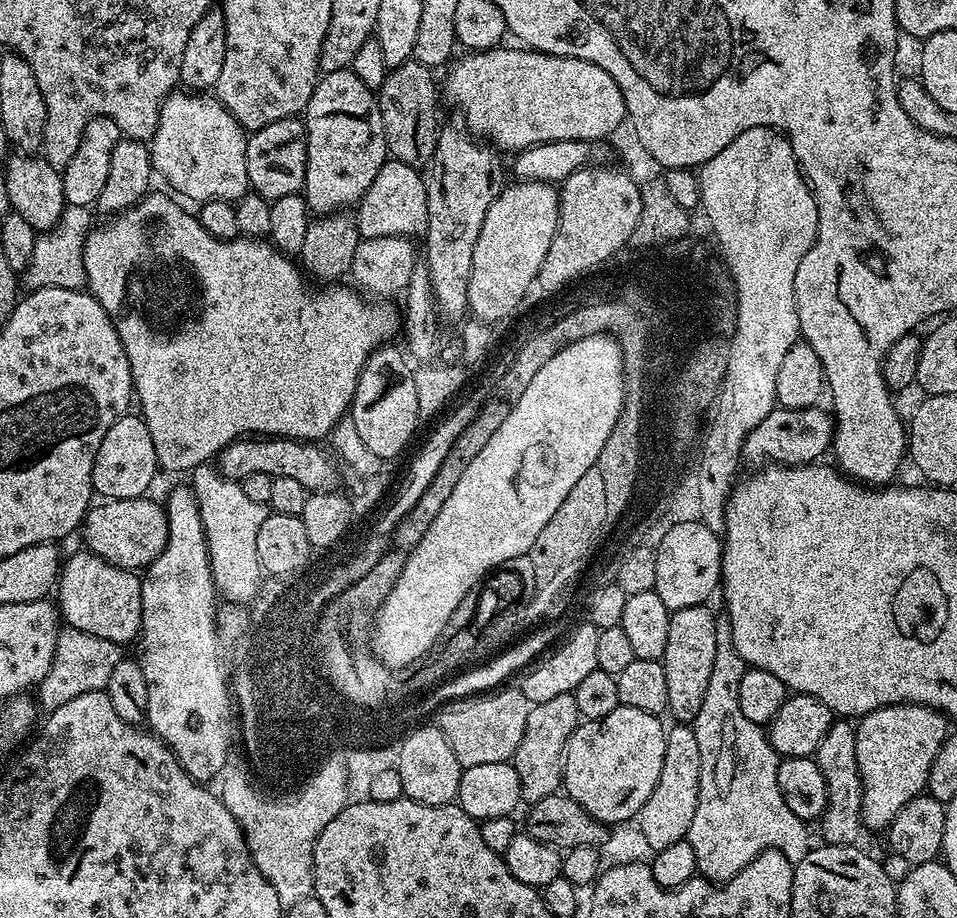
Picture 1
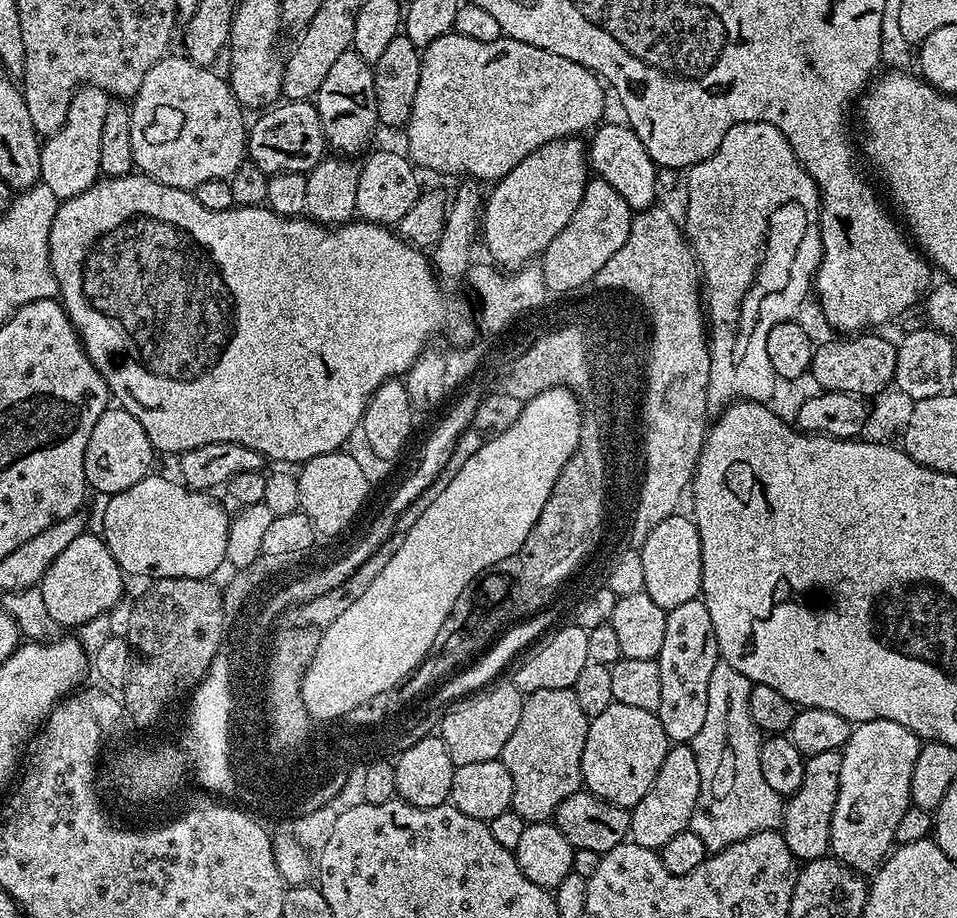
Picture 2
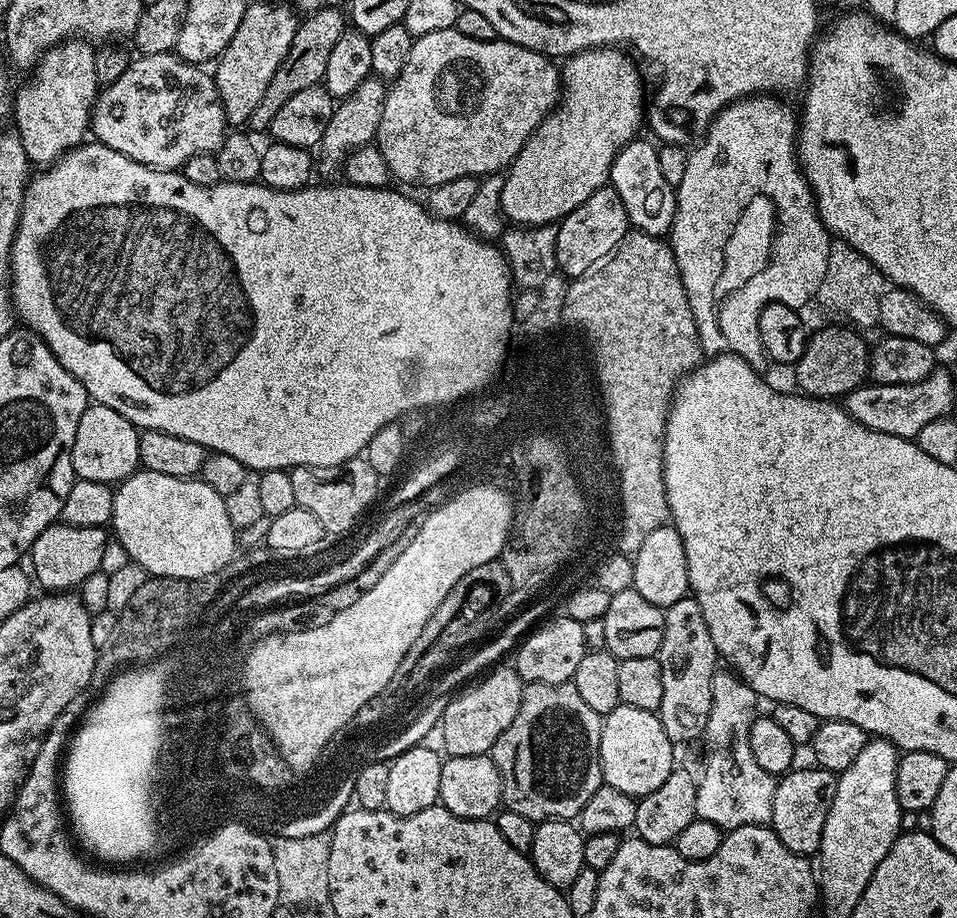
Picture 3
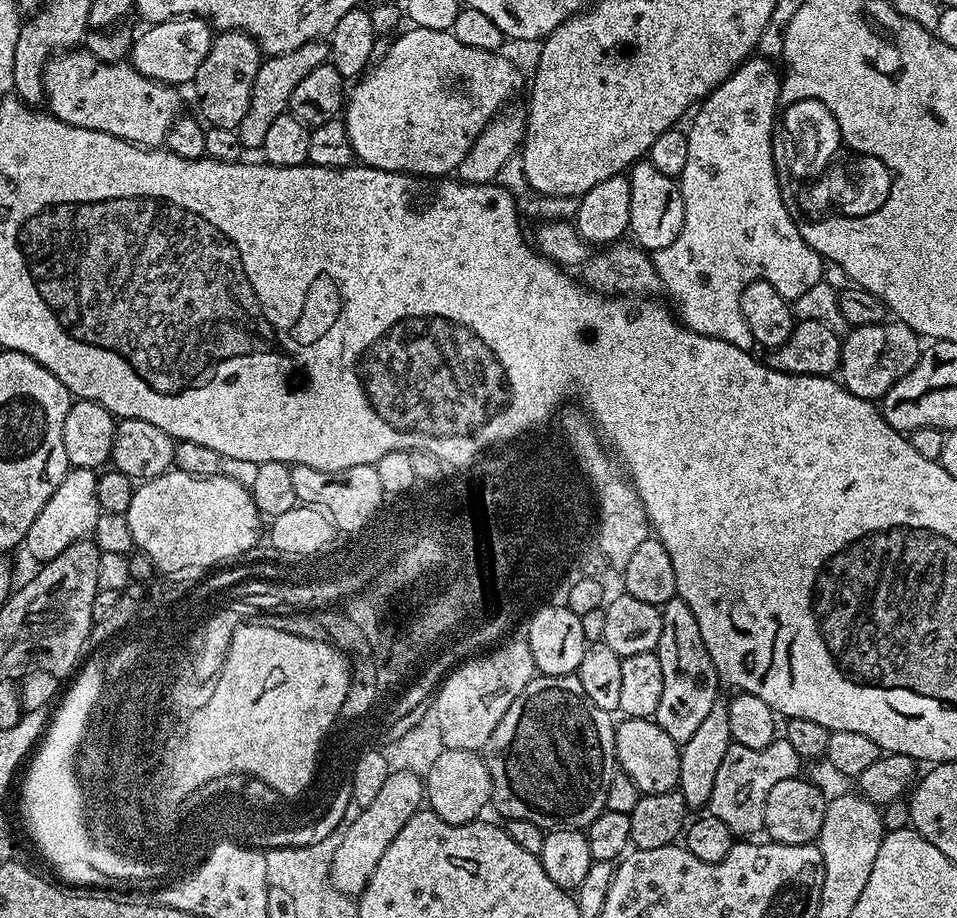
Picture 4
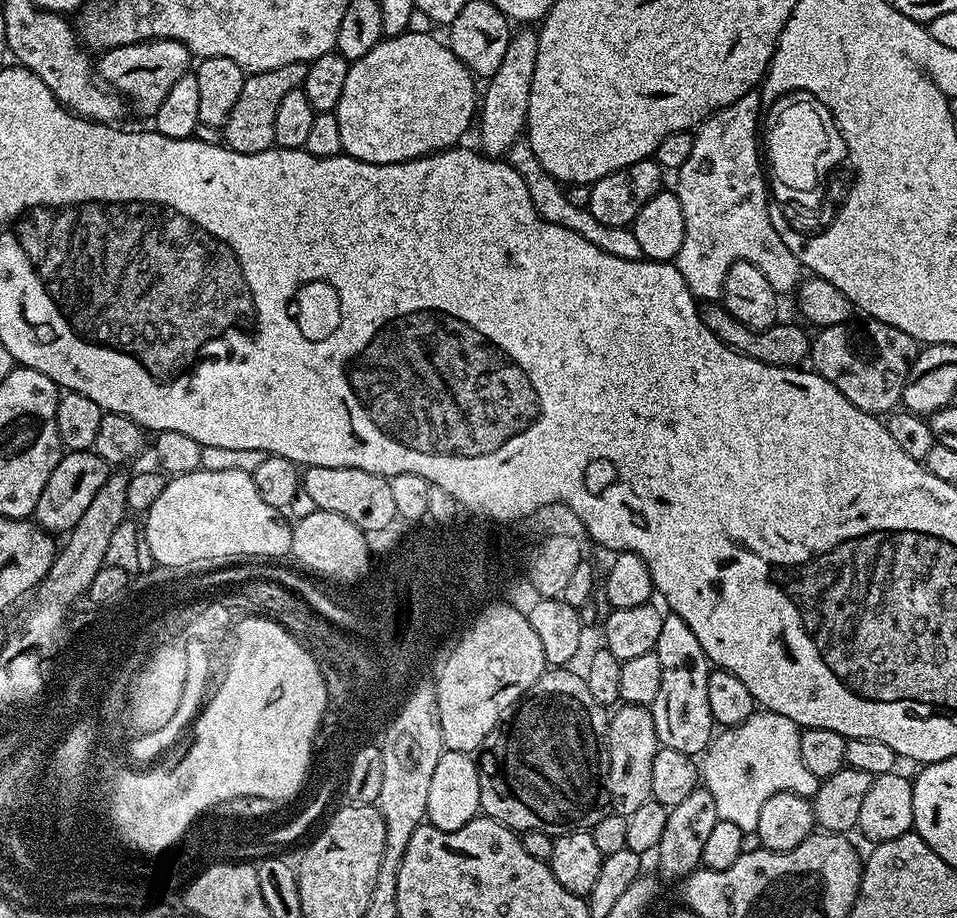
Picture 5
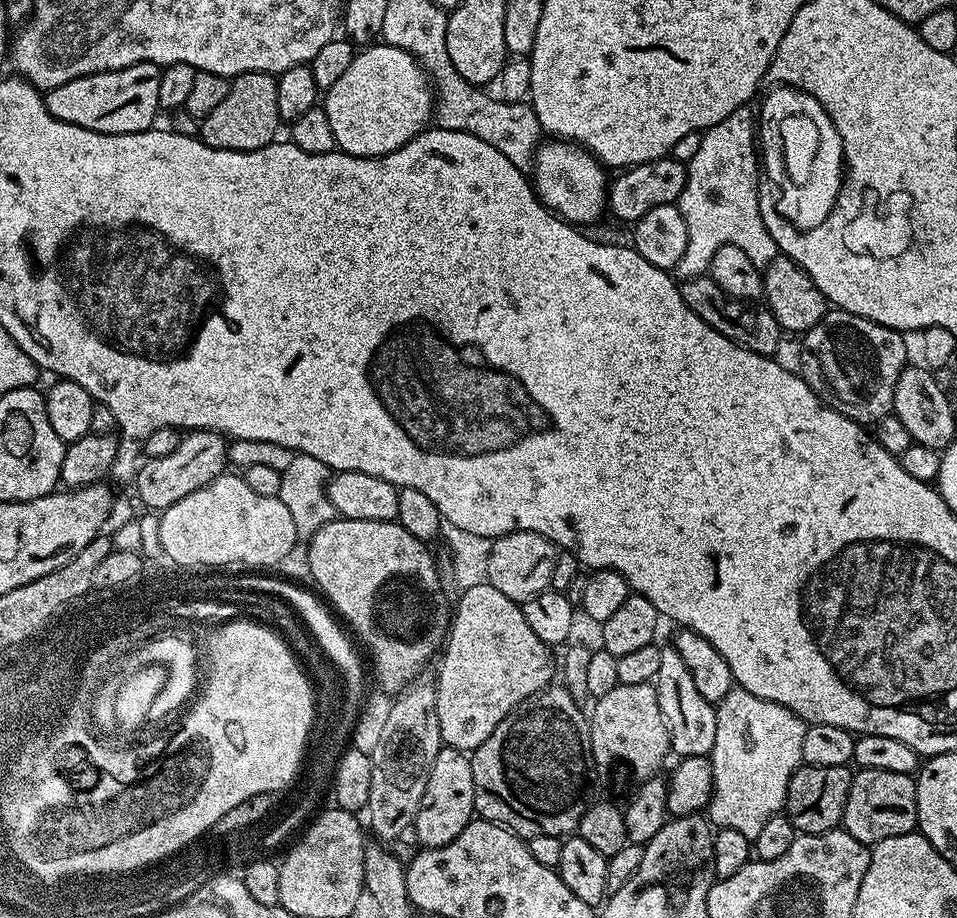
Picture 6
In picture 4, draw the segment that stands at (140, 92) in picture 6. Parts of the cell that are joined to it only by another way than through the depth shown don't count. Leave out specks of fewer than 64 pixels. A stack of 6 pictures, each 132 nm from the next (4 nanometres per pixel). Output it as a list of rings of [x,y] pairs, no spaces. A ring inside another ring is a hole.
[[[177,16],[174,20],[148,24],[145,32],[141,31],[136,39],[132,41],[130,53],[130,63],[137,68],[146,78],[154,78],[163,84],[173,86],[191,85],[198,74],[198,66],[206,59],[206,54],[210,54],[214,29],[211,24],[202,16]]]

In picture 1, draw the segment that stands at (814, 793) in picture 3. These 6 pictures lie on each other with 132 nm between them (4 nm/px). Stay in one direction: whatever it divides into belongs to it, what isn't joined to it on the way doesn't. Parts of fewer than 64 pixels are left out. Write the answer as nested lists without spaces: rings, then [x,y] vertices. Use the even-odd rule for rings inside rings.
[[[837,719],[826,730],[826,738],[817,746],[814,759],[826,778],[828,804],[818,821],[818,827],[825,844],[855,845],[862,833],[862,778],[858,774],[858,754],[856,753],[856,729],[847,719]]]

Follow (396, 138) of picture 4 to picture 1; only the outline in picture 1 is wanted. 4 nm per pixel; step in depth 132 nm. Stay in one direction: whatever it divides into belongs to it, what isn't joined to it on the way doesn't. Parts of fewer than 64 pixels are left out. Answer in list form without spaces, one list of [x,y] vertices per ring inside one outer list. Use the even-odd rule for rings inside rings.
[[[527,46],[508,47],[464,54],[460,61],[457,59],[447,69],[448,81],[445,84],[443,81],[442,84],[443,95],[445,92],[449,102],[460,108],[468,131],[483,138],[501,153],[515,154],[523,148],[559,140],[604,142],[626,117],[622,90],[618,88],[618,82],[614,82],[614,78],[610,78],[610,74],[602,70],[602,66],[594,66],[590,62],[569,56],[551,56]]]

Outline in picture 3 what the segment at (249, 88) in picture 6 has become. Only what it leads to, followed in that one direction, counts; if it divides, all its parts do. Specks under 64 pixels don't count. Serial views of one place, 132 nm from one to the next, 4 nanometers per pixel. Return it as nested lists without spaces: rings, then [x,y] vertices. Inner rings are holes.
[[[323,8],[317,12],[307,13],[297,23],[294,42],[290,42],[290,50],[270,78],[270,86],[266,86],[266,94],[262,94],[262,102],[258,102],[258,110],[254,110],[250,121],[250,128],[253,133],[264,132],[270,126],[274,114],[298,94],[298,90],[306,90],[311,84],[320,84],[326,74],[326,61],[330,59],[330,53],[338,43],[338,38],[346,31],[346,16],[340,8]]]

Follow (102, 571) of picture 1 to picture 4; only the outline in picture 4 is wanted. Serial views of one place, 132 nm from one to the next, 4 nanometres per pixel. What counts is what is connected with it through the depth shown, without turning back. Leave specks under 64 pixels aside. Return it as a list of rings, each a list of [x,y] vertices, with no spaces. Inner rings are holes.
[[[69,467],[66,478],[62,478],[62,486],[58,486],[50,496],[50,502],[42,506],[42,514],[34,518],[24,539],[23,551],[28,551],[36,562],[53,560],[74,542],[91,537],[102,513],[96,493],[97,479],[97,473],[91,468]]]

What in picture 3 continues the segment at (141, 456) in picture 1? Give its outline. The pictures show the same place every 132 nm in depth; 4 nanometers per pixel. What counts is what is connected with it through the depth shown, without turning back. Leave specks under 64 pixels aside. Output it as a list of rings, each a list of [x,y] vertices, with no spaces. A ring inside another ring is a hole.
[[[89,403],[82,414],[82,422],[78,422],[78,434],[74,434],[72,461],[77,477],[109,486],[119,485],[140,468],[139,441],[140,432],[136,425],[118,414],[118,410],[105,404]]]

